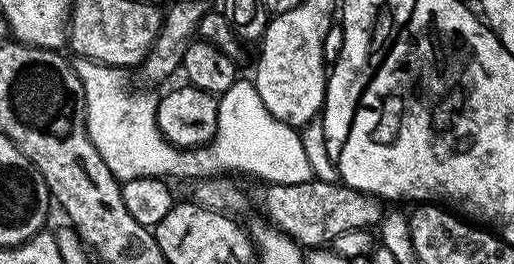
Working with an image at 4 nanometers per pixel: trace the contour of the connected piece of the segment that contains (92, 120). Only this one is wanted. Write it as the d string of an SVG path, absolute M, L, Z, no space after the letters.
M80 56L72 64L82 81L88 136L117 179L204 179L204 171L208 171L208 167L200 167L200 155L193 155L190 149L169 143L158 125L157 96L148 91L133 92L131 74L125 68L106 66Z

